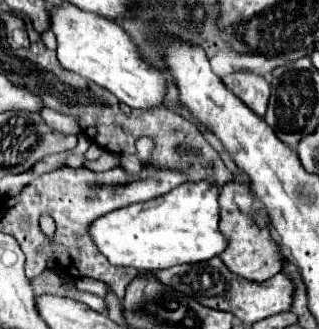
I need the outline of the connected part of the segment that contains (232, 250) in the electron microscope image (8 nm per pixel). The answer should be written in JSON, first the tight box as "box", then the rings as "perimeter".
{"box":[220,176,282,282],"perimeter":[[[234,176],[234,182],[220,192],[220,232],[228,238],[220,260],[232,274],[252,282],[264,282],[282,270],[282,254],[278,242],[270,234],[270,222],[262,214],[262,204],[254,202],[246,188],[246,176]]]}

